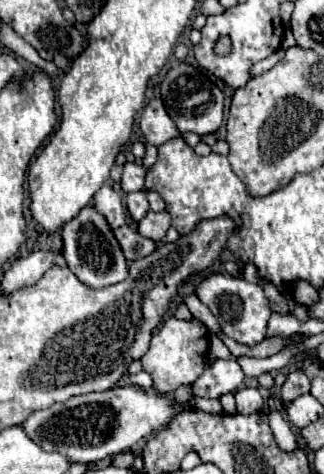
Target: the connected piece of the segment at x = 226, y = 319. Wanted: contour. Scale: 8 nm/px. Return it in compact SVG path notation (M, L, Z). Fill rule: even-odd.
M210 274L196 286L196 296L216 316L216 320L222 326L222 332L234 338L236 342L254 346L266 338L266 324L272 310L268 306L268 298L264 296L258 284L246 282L244 278L230 276L230 274Z

